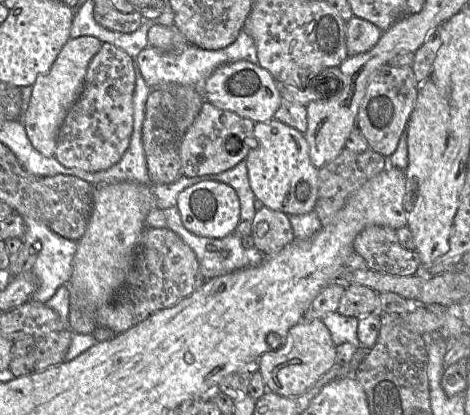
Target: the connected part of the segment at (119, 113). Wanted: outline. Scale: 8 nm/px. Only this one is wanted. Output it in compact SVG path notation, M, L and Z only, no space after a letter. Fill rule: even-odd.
M104 42L88 65L84 89L65 117L57 137L55 158L64 167L96 172L108 169L122 158L133 133L135 82L133 58Z

